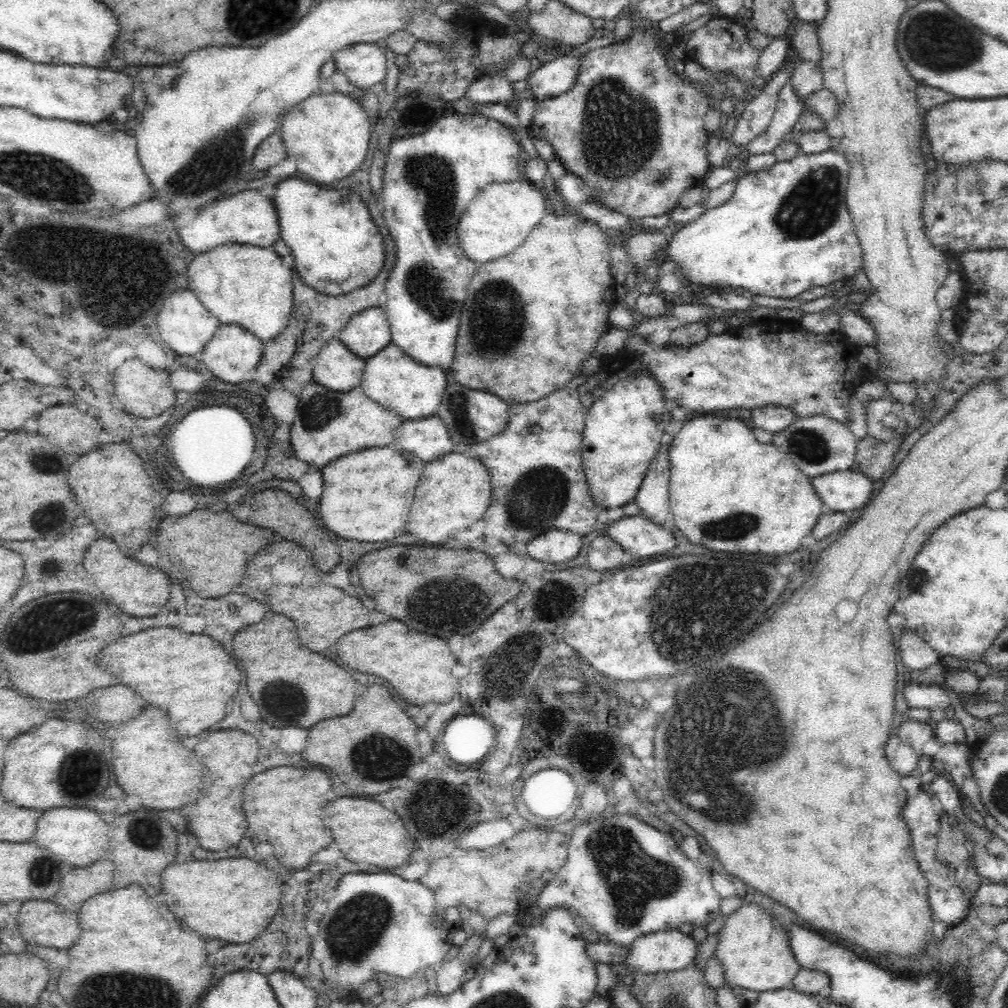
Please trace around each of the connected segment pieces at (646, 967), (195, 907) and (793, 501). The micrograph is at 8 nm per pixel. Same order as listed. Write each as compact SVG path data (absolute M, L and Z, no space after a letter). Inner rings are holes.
M679 928L654 932L630 944L631 952L623 963L641 974L656 974L686 969L694 964L699 944L692 934L683 934Z
M250 858L174 862L161 872L161 885L170 910L192 930L232 944L248 943L256 938L278 912L281 900L280 884L274 872ZM224 924L226 928L218 930Z
M702 416L700 418L692 418L684 420L680 427L678 436L673 438L673 446L669 453L671 478L669 480L669 507L672 518L675 522L675 528L681 530L684 536L692 544L702 544L710 550L712 558L732 558L732 560L750 560L750 554L768 554L768 556L784 556L790 554L794 548L798 548L800 540L807 534L810 534L818 520L823 516L825 507L821 498L818 497L814 486L811 484L812 478L805 476L800 469L798 469L786 454L780 454L780 450L772 444L760 444L752 430L746 426L742 420L730 420L730 418L714 418L714 416ZM706 524L716 524L714 532L712 528L704 528Z

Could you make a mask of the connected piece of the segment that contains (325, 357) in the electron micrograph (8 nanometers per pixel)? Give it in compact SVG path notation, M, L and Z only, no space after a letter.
M338 338L330 339L315 356L313 380L330 390L348 392L361 386L366 359L354 354Z

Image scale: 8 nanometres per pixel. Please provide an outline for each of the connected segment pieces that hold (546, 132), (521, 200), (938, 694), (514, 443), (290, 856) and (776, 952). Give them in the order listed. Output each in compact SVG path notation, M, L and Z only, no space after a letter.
M638 26L631 36L622 42L614 42L605 47L596 47L593 50L585 52L580 56L580 72L576 78L576 84L560 94L560 96L547 98L546 101L538 101L536 109L531 120L530 129L540 139L548 141L554 149L556 159L570 175L576 175L585 181L588 188L593 192L593 198L597 198L604 207L611 208L612 211L620 212L627 216L629 220L640 220L646 216L662 216L677 206L678 199L682 193L690 187L700 186L704 176L710 170L711 164L708 160L706 144L710 132L704 128L704 115L712 101L706 93L700 92L695 85L686 82L678 76L676 71L669 71L666 63L666 55L661 50L661 42L656 39L656 33L653 28L642 28Z
M523 176L515 181L487 184L460 215L457 224L459 247L477 265L478 262L485 263L508 256L526 240L530 231L549 210L541 185L533 184Z
M907 680L903 694L909 708L928 708L931 711L951 706L948 693L935 683L924 685Z
M576 376L564 388L551 392L540 400L524 404L510 403L510 420L502 434L490 436L488 440L470 445L468 456L478 458L490 472L492 478L492 502L484 514L486 536L494 536L500 542L514 546L516 542L528 542L549 528L558 528L579 535L590 534L596 529L600 508L591 499L589 482L582 464L582 439L587 408L581 403L576 388L579 384L593 380L592 376Z
M272 768L258 776L252 776L244 786L244 810L248 824L258 840L274 846L274 856L286 867L296 870L306 868L314 852L326 848L332 842L330 828L324 828L320 820L320 806L330 790L330 778L322 770L300 768Z
M745 900L743 905L726 916L724 921L724 926L717 933L718 947L714 953L725 969L726 984L724 986L738 985L747 990L768 992L768 990L780 990L782 987L791 985L792 978L801 970L801 965L794 957L788 926L776 914L771 914L770 909L758 903L746 903Z

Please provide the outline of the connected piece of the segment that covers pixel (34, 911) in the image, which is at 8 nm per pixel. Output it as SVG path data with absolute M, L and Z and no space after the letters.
M27 900L16 915L26 942L56 949L70 948L80 936L75 914L63 911L54 901Z

